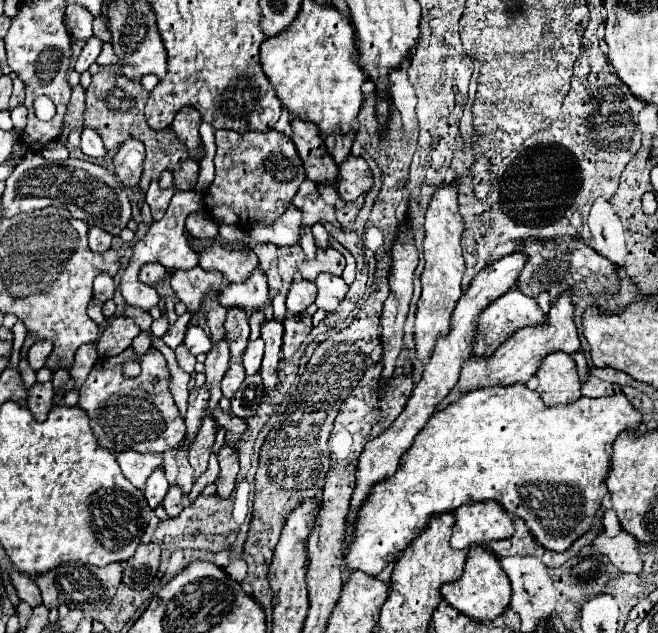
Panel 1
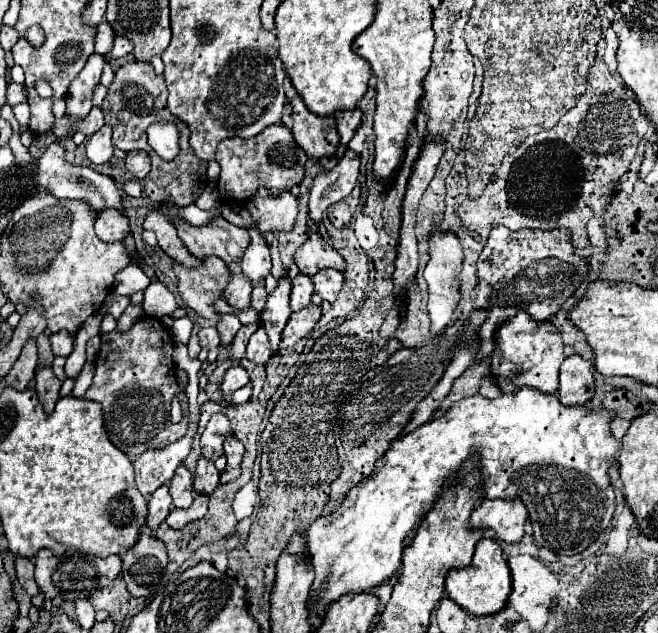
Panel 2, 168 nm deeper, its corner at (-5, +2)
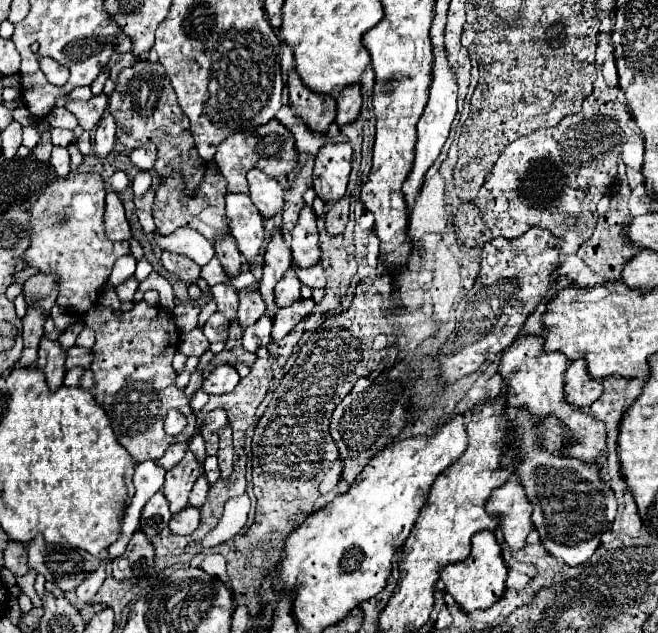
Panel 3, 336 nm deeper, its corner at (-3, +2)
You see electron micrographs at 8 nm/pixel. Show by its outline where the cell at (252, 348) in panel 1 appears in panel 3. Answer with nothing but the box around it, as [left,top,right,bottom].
[242,312,272,352]

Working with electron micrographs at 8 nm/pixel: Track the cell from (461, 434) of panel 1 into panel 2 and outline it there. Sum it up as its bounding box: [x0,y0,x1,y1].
[306,386,620,614]

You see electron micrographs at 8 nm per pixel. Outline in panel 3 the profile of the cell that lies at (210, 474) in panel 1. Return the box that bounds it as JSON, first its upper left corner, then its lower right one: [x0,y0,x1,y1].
[170,506,200,534]

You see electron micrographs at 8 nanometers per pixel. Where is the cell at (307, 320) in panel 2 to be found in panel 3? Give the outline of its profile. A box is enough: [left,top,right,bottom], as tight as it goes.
[272,300,314,340]

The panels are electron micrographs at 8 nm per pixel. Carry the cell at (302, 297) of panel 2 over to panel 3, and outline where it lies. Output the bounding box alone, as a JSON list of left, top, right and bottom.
[274,274,300,308]

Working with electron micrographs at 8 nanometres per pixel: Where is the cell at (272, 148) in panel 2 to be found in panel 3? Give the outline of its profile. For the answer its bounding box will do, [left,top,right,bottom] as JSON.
[216,120,296,192]

